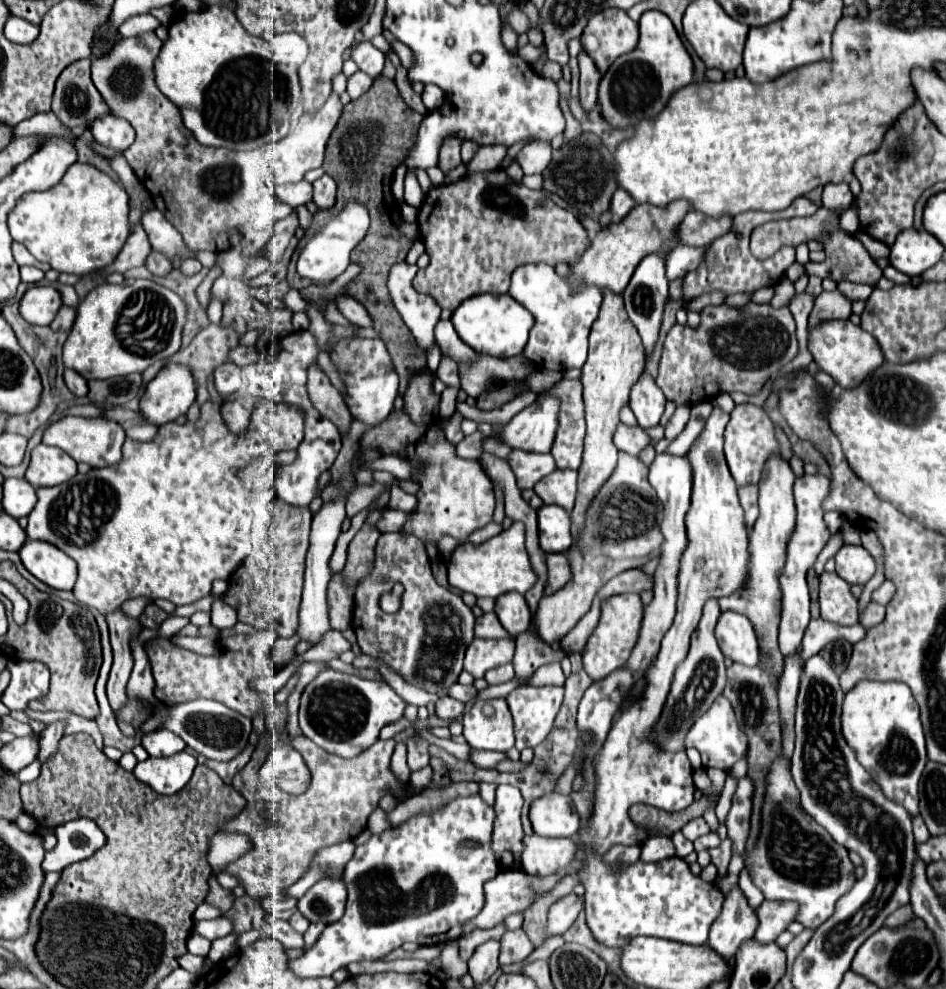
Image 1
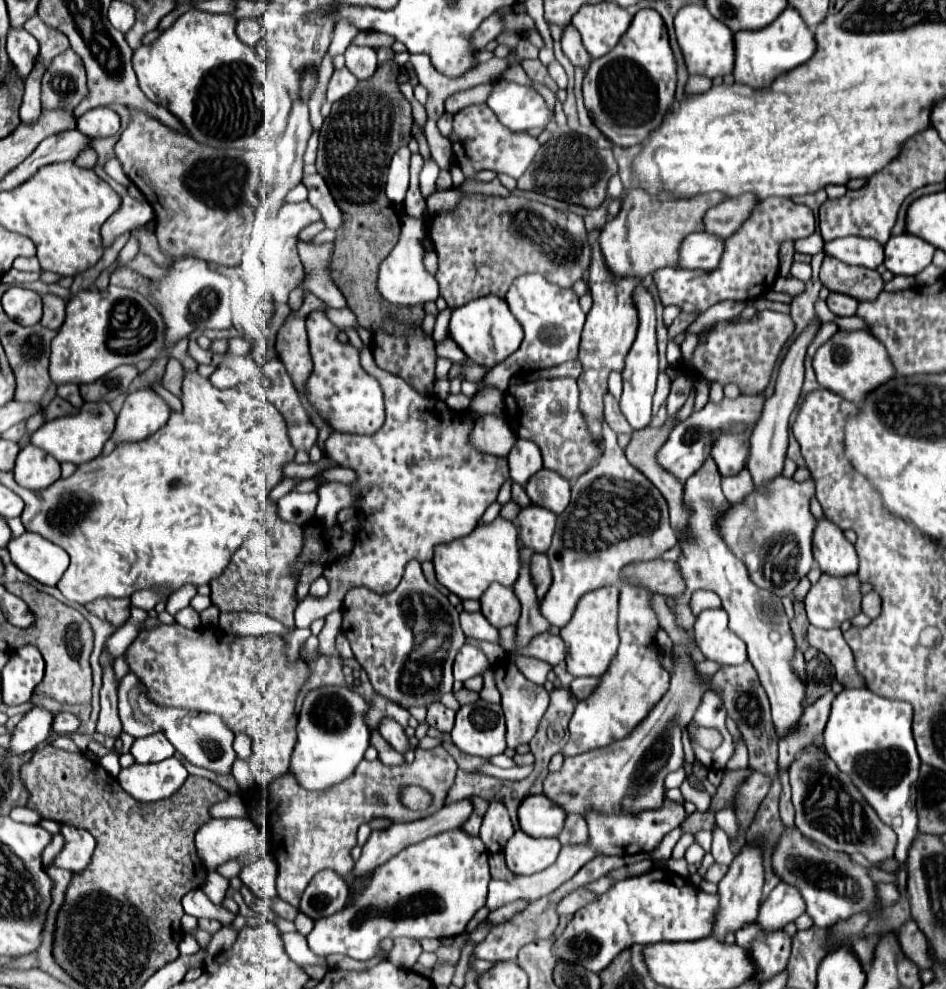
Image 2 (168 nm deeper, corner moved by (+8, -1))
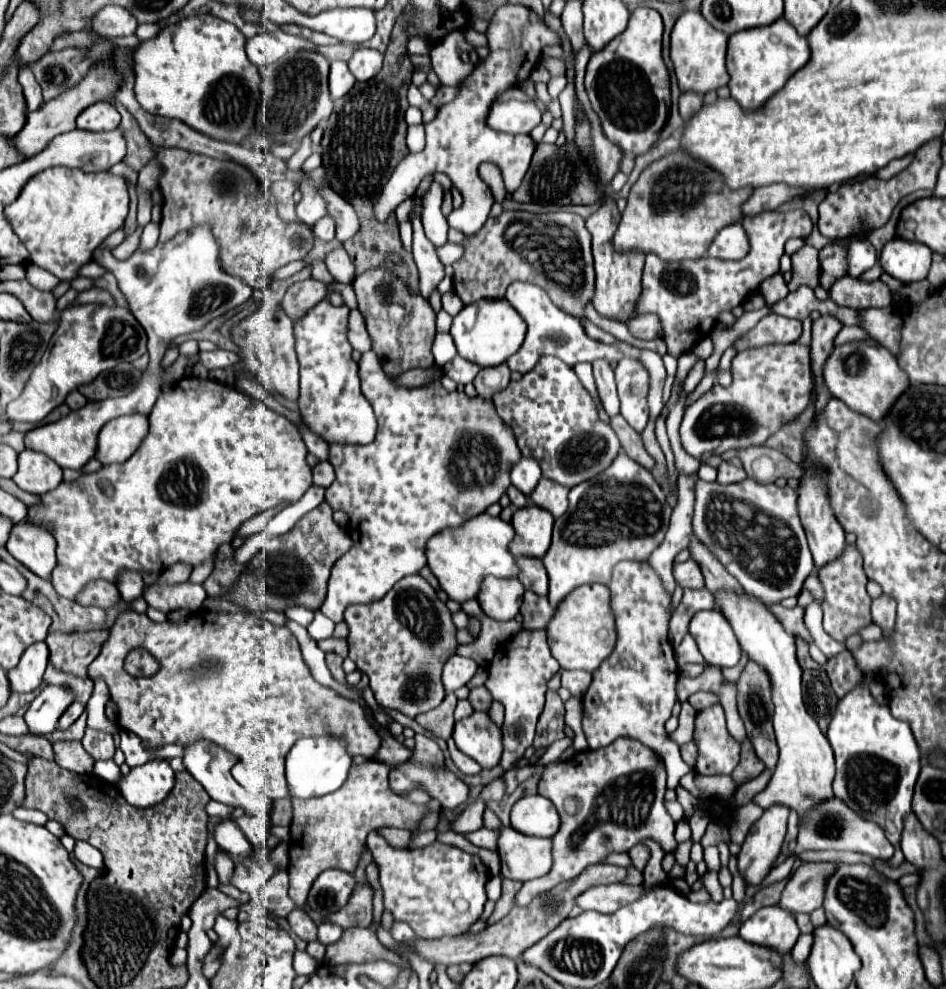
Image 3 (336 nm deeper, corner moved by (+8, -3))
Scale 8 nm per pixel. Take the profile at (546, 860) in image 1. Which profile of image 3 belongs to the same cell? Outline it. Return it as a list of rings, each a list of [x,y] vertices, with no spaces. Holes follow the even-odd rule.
[[[502,828],[498,838],[502,876],[512,880],[532,880],[552,868],[552,840],[526,836],[514,828]]]

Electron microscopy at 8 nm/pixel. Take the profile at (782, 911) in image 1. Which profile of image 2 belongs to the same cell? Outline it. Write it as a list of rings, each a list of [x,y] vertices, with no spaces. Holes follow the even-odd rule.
[[[780,882],[760,904],[758,924],[762,924],[764,930],[778,930],[796,920],[800,914],[804,914],[804,900],[800,900],[800,892]]]

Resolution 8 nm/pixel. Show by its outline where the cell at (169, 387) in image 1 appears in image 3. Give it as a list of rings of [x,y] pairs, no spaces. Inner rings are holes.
[[[124,414],[100,430],[96,458],[102,464],[124,462],[148,434],[148,416],[144,414]]]

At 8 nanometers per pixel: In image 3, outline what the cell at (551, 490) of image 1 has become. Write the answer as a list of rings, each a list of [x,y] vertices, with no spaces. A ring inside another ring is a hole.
[[[542,478],[536,486],[536,490],[530,494],[530,500],[540,508],[550,510],[552,516],[558,518],[568,508],[568,488],[560,486],[558,482],[552,482],[548,478]]]

